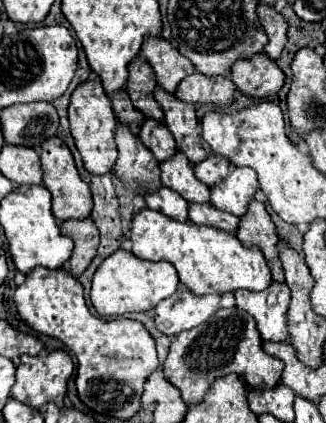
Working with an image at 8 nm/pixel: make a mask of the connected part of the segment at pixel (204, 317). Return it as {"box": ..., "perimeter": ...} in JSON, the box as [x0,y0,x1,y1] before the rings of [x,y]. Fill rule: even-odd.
{"box":[154,285,222,337],"perimeter":[[[180,285],[172,297],[160,301],[160,305],[154,309],[154,323],[160,333],[174,337],[208,321],[218,311],[220,299],[222,297],[216,293],[194,297]]]}

